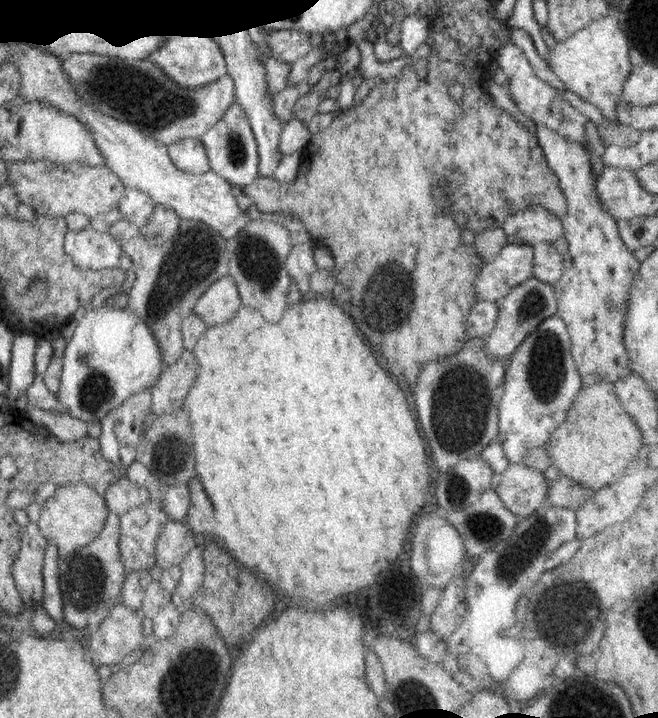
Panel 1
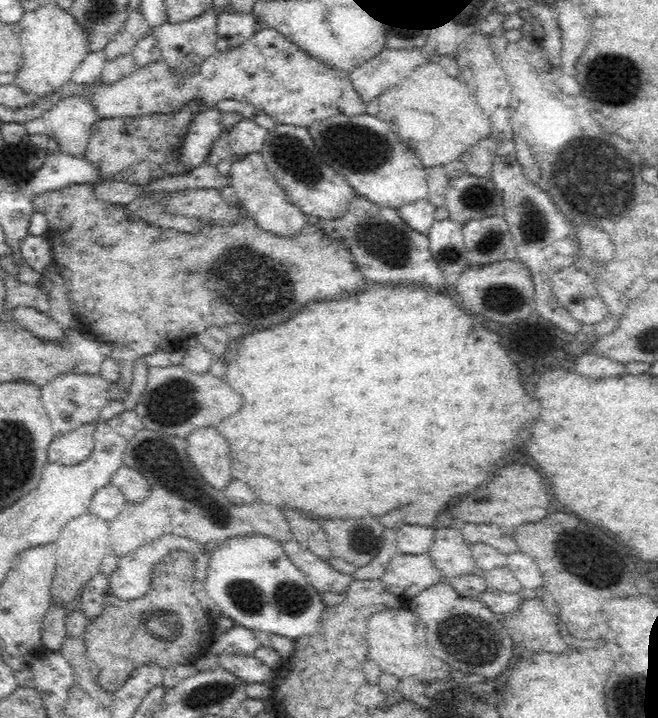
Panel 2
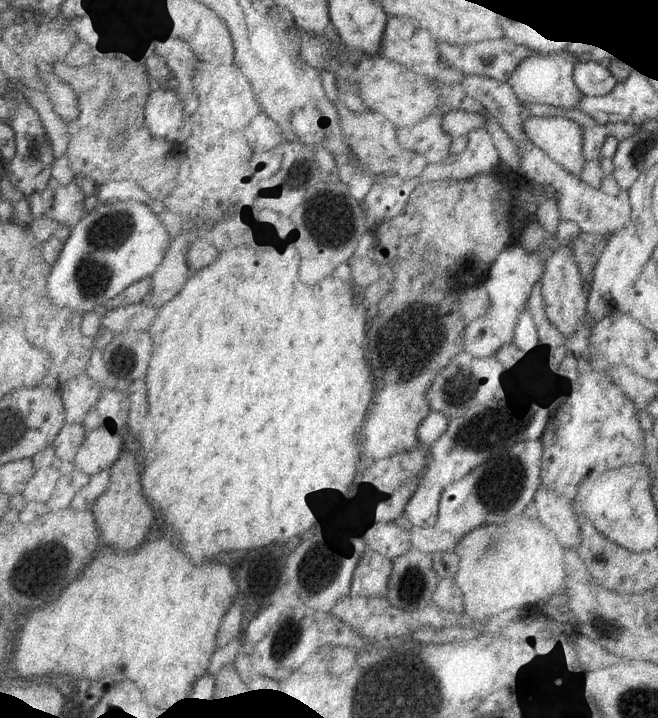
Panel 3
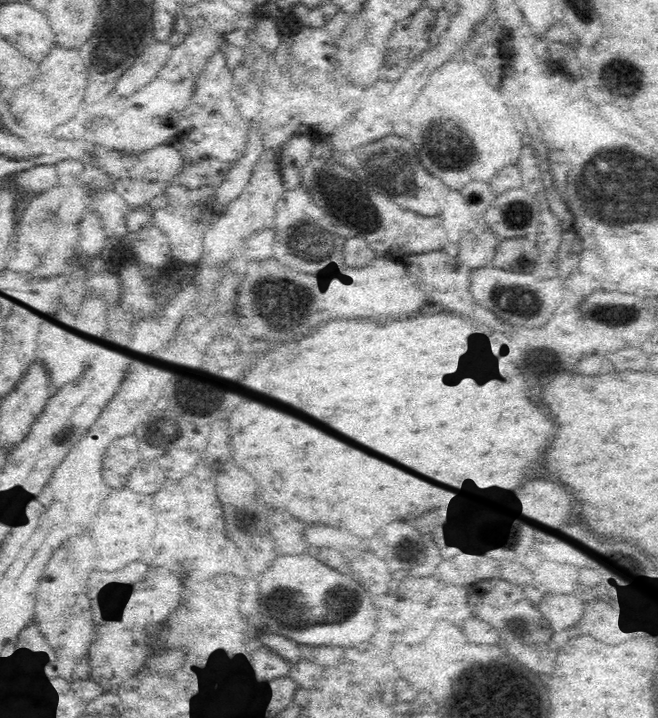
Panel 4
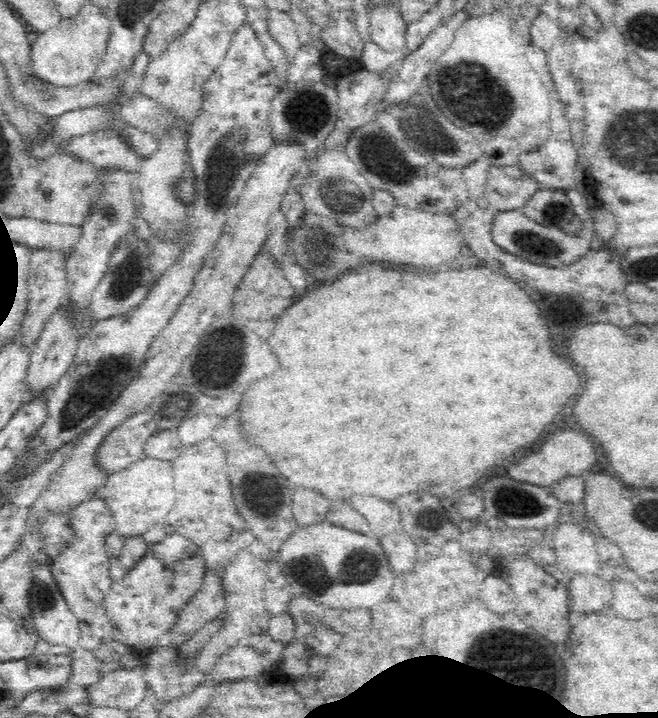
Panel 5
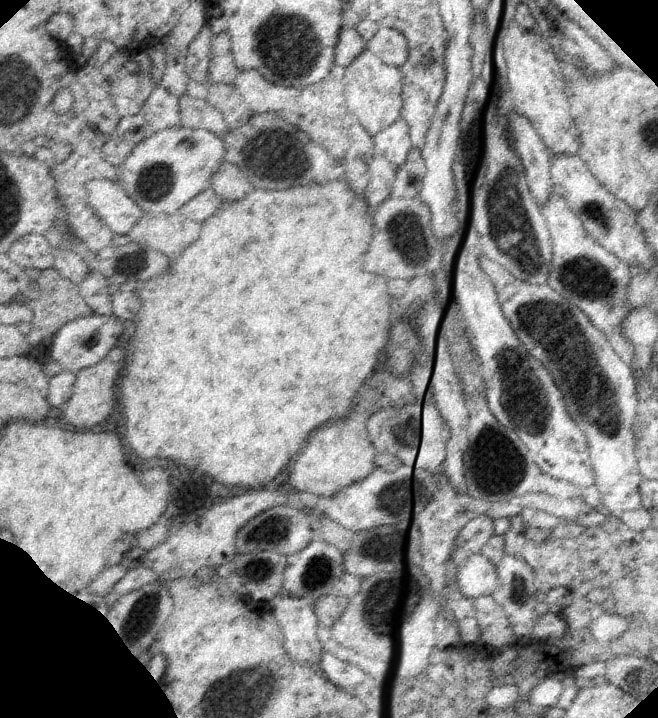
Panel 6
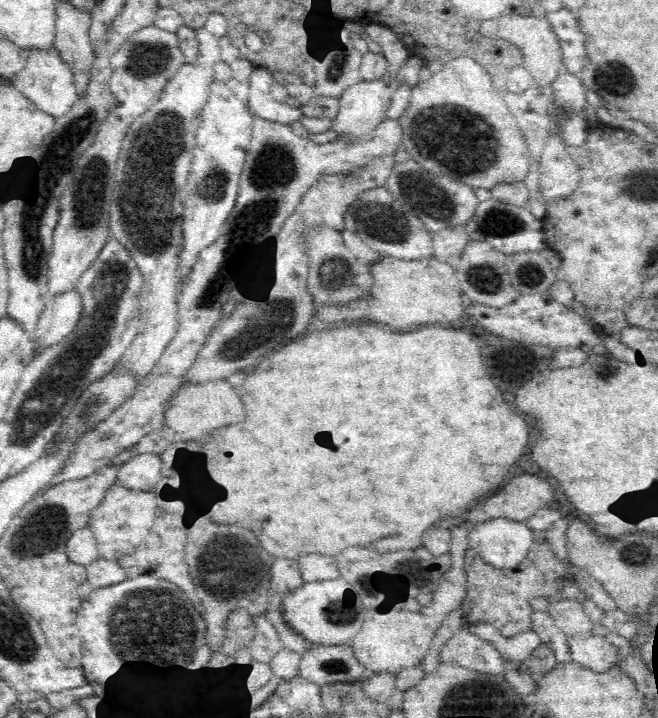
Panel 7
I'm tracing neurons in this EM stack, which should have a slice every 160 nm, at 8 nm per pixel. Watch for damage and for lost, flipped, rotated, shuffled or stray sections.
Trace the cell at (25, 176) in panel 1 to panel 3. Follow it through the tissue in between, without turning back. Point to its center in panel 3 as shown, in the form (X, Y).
(225, 96)

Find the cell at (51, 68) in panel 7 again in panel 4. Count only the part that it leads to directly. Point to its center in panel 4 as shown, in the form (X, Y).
(21, 24)

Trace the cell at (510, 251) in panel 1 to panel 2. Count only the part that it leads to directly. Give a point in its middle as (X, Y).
(264, 197)

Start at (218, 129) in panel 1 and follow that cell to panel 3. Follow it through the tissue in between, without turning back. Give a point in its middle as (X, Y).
(372, 141)

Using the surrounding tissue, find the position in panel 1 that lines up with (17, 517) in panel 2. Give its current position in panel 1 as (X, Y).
(113, 118)

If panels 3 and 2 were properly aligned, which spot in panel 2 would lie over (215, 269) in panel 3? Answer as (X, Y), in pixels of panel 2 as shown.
(249, 491)

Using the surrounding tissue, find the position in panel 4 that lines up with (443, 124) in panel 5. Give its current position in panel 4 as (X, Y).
(413, 171)

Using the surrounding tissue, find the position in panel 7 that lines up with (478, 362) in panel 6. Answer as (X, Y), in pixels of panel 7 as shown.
(218, 248)

